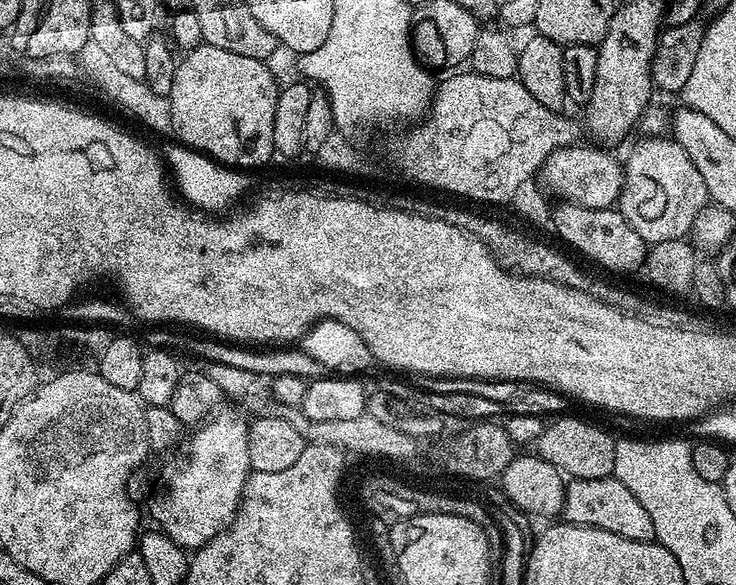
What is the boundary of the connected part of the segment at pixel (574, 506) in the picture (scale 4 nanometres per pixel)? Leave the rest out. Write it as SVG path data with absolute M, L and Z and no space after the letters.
M613 475L606 478L569 479L564 490L562 520L565 524L606 530L630 542L647 544L656 540L654 521L650 518L650 513L642 507L638 498L634 498L634 493L628 487L622 486L622 482L618 482Z

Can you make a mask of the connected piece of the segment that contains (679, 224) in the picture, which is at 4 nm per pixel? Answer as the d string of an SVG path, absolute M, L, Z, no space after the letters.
M654 136L641 141L641 144L633 146L628 161L625 159L622 164L624 185L620 191L618 210L624 215L626 222L630 222L634 230L638 230L645 245L651 246L667 240L685 239L695 229L696 220L704 213L704 209L709 207L706 182L702 180L702 174L698 174L698 166L690 162L686 150L682 150L682 146L675 138Z

